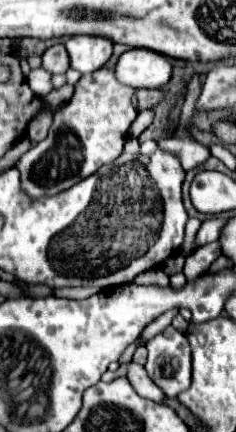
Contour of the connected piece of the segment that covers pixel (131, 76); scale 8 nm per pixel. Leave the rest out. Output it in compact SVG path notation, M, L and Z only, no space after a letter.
M132 48L120 54L114 72L116 80L130 88L164 88L172 78L172 64L162 54Z

